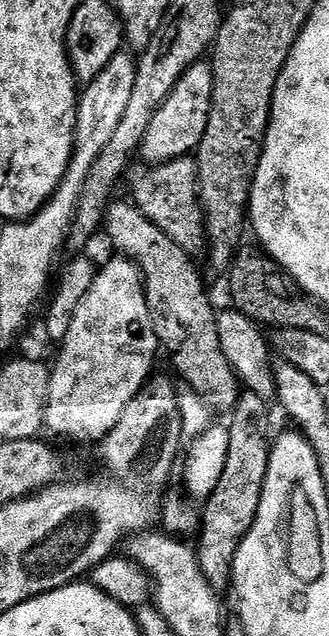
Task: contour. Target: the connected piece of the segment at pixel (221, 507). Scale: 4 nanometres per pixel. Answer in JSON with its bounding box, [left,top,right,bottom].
[198,392,272,592]

